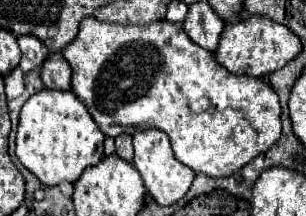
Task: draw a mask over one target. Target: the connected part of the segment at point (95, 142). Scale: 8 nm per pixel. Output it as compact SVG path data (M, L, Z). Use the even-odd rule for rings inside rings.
M44 88L40 94L34 94L20 110L20 124L16 132L16 156L20 158L22 166L46 186L58 186L64 180L74 184L88 166L96 166L102 160L104 138L106 136L100 132L96 122L92 122L92 116L88 114L86 106L80 102L80 98L76 98L76 94L72 94L72 90L56 92Z

